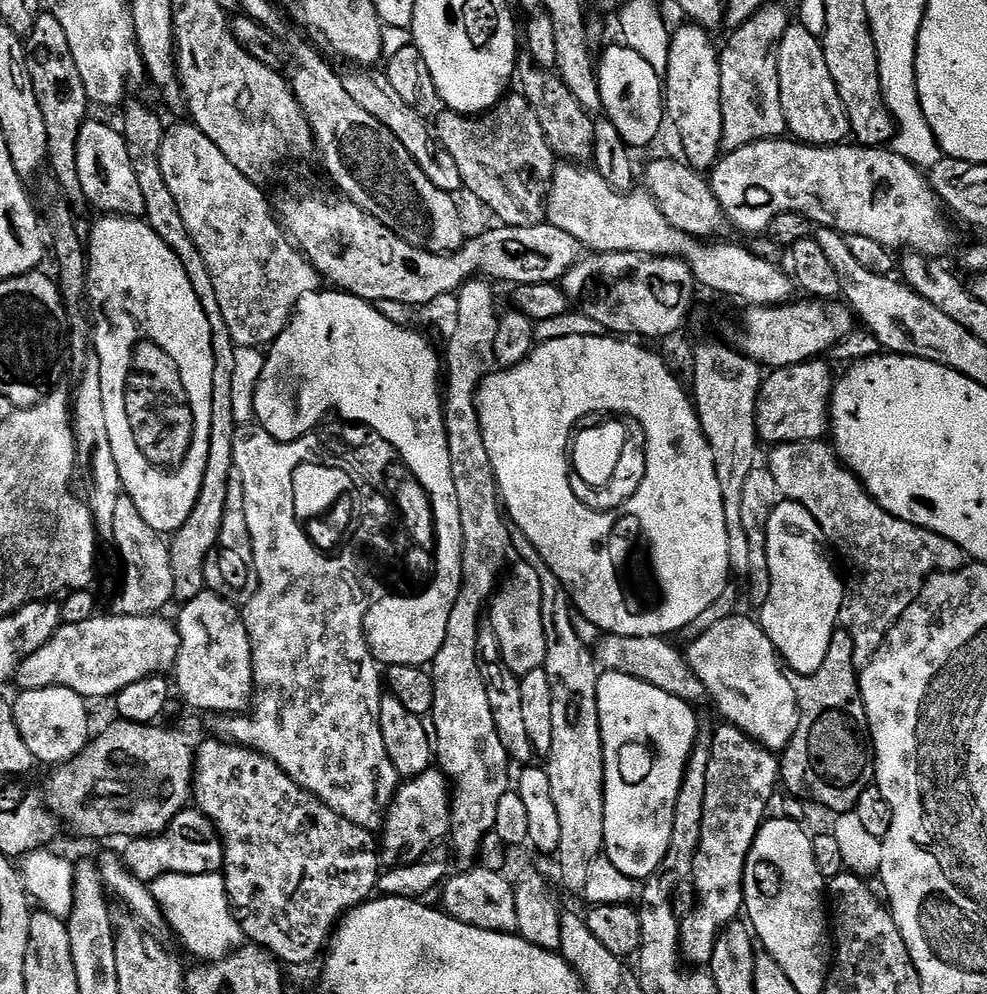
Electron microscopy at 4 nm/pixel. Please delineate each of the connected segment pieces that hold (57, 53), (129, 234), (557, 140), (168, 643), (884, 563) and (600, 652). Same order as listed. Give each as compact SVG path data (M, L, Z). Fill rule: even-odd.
M47 10L41 11L38 22L34 22L34 30L30 30L30 34L26 38L24 49L26 50L26 66L30 66L30 78L34 82L34 94L38 94L38 106L42 106L42 118L46 118L47 167L49 169L52 167L52 172L56 175L56 180L60 183L61 190L68 195L69 201L67 200L67 203L72 206L77 206L76 204L83 205L85 203L84 191L82 190L82 182L78 182L78 134L82 130L84 121L89 119L90 112L88 112L88 108L90 109L90 101L86 94L86 86L82 86L82 74L78 74L78 66L74 63L74 54L70 54L70 41L67 40L66 33L62 31L62 26L58 22L58 18L54 18L51 12Z
M104 214L92 228L92 237L87 237L88 253L88 290L90 316L94 321L94 340L96 336L95 359L100 361L102 374L102 399L106 405L106 426L110 433L110 447L114 450L114 462L118 462L118 474L124 483L127 499L134 502L138 514L154 530L165 534L175 534L190 518L194 506L198 502L198 490L202 490L202 476L206 474L206 454L210 454L210 402L212 401L212 383L214 382L214 350L212 349L212 331L206 318L206 310L202 310L202 302L198 302L198 294L190 286L190 278L186 278L186 266L178 262L178 254L156 231L143 219L130 216L114 216Z
M524 54L516 61L515 79L520 80L519 95L530 102L534 114L538 114L538 123L542 125L542 134L546 134L546 142L552 147L557 157L568 162L588 162L593 159L595 142L595 123L593 117L570 94L566 82L555 71L539 68L532 57Z
M97 614L86 622L77 624L61 623L59 630L46 642L44 646L34 650L30 658L26 658L18 666L14 677L14 684L20 690L42 690L43 688L69 688L80 696L115 697L130 682L138 682L138 678L146 678L156 673L164 674L175 669L178 650L180 649L180 634L175 623L172 624L160 614L151 616L103 616Z
M824 440L778 444L769 452L772 453L766 460L766 467L774 474L774 482L778 482L781 497L806 506L806 510L814 514L818 526L822 526L825 541L835 551L836 548L840 551L841 558L852 571L846 576L839 627L850 634L854 642L854 666L857 670L862 670L872 661L894 622L898 622L898 618L902 618L906 609L916 601L926 581L936 572L956 572L964 567L964 551L954 542L950 542L950 538L942 538L942 534L934 534L922 526L902 522L902 518L894 518L894 514L882 510L882 506L878 506L878 502L866 491L860 479L841 465L836 449Z
M607 633L599 646L595 647L594 655L601 669L620 674L628 674L640 681L650 682L668 694L682 698L690 705L697 705L707 699L707 692L701 679L694 674L685 653L668 644L661 636L614 635Z

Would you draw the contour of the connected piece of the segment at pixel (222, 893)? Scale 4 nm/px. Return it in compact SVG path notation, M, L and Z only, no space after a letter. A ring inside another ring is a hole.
M215 872L210 874L166 874L162 878L151 881L150 887L164 915L165 925L170 932L172 928L173 934L184 943L184 948L190 955L197 956L197 961L224 960L245 943L246 937L240 929L240 922L232 907L232 901L228 898L223 875Z

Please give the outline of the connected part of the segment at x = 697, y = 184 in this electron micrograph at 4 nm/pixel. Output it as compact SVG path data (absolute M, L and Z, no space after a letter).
M647 161L643 187L656 200L666 214L666 220L678 230L697 238L712 238L720 227L725 227L726 217L720 208L711 183L685 161Z

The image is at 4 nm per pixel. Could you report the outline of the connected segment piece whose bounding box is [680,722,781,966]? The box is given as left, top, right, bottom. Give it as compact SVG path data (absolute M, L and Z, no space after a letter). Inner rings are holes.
M727 722L721 723L721 725L722 726L720 729L718 729L718 730L715 729L715 731L712 732L712 749L710 750L710 767L706 770L706 803L704 803L704 807L702 809L702 838L698 842L698 850L696 851L696 857L694 858L694 866L692 867L691 879L694 881L694 885L695 885L695 899L696 899L695 908L693 909L693 911L689 917L681 919L681 921L680 921L680 954L681 954L681 957L683 957L683 959L685 961L687 961L687 963L689 965L692 965L692 966L711 965L712 955L714 954L714 946L718 942L718 938L720 937L720 933L723 932L724 929L727 928L729 924L733 923L733 921L735 921L737 919L737 917L739 917L736 915L738 915L738 914L741 915L741 912L742 912L742 909L744 906L744 864L745 864L745 862L748 861L748 855L750 854L750 850L752 849L752 843L754 842L754 838L758 834L758 830L760 829L760 827L762 827L764 825L765 819L769 815L768 803L771 802L772 795L774 795L776 792L776 784L777 784L777 788L778 788L778 781L781 779L780 760L778 759L777 753L771 752L771 750L769 748L763 748L763 746L760 745L760 743L758 743L758 741L756 741L755 738L753 738L752 736L747 736L745 734L745 732L741 730L741 728L735 728L733 724L730 724Z

